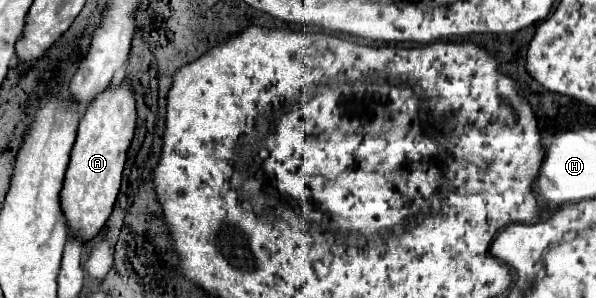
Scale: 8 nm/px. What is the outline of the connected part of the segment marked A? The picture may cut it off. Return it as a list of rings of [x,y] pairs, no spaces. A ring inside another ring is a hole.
[[[128,80],[112,84],[100,92],[92,104],[86,108],[76,144],[70,156],[70,166],[66,170],[66,180],[62,188],[62,210],[68,222],[68,230],[82,240],[90,240],[100,232],[112,214],[116,196],[120,192],[122,170],[126,162],[126,152],[136,128],[136,102]]]

